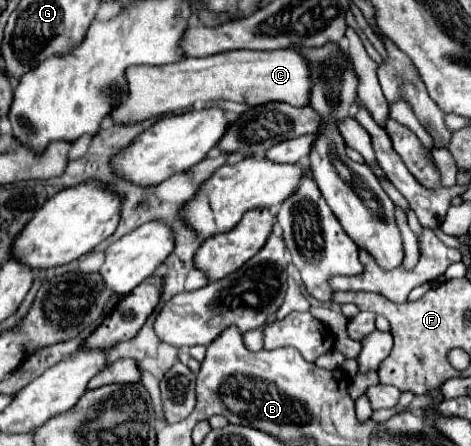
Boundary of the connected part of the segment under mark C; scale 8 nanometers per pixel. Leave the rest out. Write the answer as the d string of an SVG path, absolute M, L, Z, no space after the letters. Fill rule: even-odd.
M295 49L223 51L223 53L209 55L209 57L187 57L179 63L161 65L161 67L137 65L137 67L127 69L127 79L129 79L129 91L121 95L119 105L111 113L115 123L137 123L137 121L145 121L149 117L161 115L161 113L189 109L195 103L203 105L203 103L219 101L219 99L247 103L247 105L263 105L263 103L279 101L279 103L289 103L293 107L305 107L305 105L309 105L309 95L311 95L311 87L313 87L311 73L309 73L309 61Z

